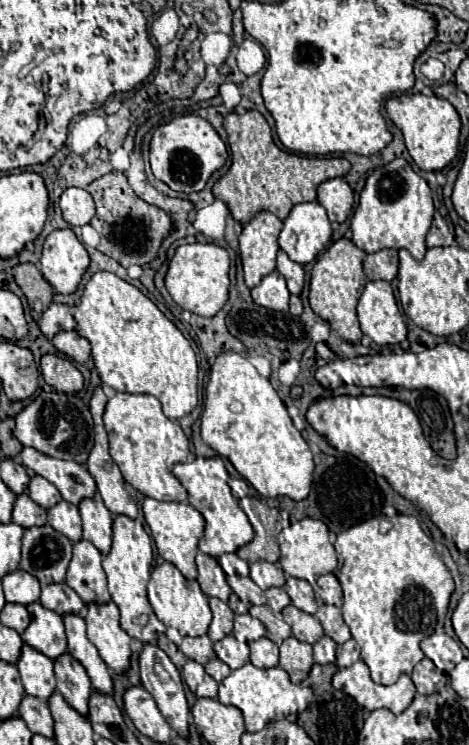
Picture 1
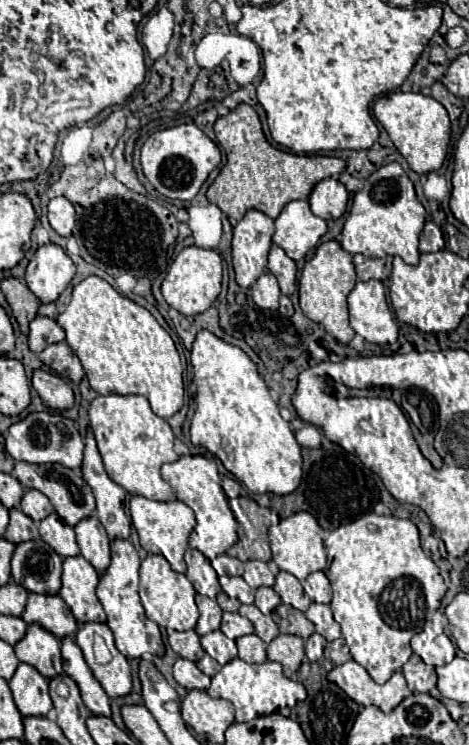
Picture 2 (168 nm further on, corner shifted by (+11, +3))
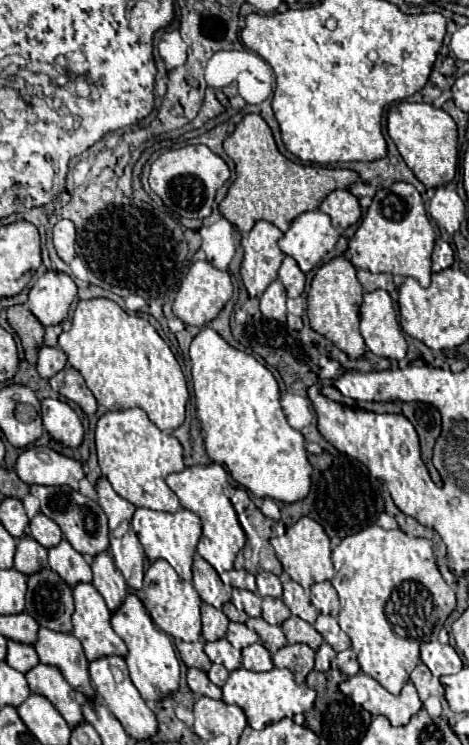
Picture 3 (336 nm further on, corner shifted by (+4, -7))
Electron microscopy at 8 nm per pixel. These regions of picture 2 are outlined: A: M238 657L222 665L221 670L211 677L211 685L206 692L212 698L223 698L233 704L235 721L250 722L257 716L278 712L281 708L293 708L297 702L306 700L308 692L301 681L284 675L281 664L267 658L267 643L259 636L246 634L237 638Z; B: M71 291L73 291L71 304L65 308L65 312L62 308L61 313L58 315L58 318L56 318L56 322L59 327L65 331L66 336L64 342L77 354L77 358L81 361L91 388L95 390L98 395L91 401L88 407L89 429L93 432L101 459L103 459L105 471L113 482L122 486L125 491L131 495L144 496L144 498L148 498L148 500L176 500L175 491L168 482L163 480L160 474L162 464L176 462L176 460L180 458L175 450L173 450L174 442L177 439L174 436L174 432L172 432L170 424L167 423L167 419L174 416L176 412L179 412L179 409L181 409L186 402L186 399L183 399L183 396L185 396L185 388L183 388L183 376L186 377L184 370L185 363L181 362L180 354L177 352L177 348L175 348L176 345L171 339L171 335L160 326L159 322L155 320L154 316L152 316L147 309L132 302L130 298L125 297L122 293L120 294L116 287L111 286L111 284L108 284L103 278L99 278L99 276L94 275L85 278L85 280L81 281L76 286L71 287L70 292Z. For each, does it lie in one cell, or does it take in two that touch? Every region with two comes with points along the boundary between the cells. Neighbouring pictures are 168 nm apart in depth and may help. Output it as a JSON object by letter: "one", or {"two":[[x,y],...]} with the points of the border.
{"A":{"two":[[238,657],[253,663],[261,663],[268,659]]},"B":{"two":[[98,395],[140,394],[160,417],[166,419]]}}

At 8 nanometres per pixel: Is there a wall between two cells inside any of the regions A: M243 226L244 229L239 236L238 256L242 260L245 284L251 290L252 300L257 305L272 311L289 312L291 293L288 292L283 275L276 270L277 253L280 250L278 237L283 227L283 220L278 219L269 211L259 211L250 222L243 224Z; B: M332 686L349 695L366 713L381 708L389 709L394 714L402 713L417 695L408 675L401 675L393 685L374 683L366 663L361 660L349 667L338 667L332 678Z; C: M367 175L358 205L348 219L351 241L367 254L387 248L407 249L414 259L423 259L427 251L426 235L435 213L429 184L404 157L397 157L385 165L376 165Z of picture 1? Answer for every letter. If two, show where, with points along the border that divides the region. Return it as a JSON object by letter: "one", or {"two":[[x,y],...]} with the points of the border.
{"A":{"two":[[275,270],[266,274],[250,289]]},"B":"one","C":"one"}

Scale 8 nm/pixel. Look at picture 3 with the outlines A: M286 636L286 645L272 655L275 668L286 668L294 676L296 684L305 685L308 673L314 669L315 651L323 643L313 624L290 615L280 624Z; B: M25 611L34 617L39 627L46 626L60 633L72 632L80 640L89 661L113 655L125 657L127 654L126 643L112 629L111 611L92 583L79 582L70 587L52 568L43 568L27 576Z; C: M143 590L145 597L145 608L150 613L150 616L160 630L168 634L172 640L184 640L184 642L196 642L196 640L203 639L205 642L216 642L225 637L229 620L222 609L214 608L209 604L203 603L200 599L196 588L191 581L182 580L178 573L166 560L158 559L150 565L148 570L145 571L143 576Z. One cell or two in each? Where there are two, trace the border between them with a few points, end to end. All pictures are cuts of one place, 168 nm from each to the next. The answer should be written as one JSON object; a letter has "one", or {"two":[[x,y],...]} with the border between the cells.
{"A":{"two":[[287,643],[305,643],[314,651]]},"B":{"two":[[72,587],[71,592],[74,606],[70,616],[71,631]]},"C":{"two":[[203,603],[199,607],[200,635],[202,638]]}}

